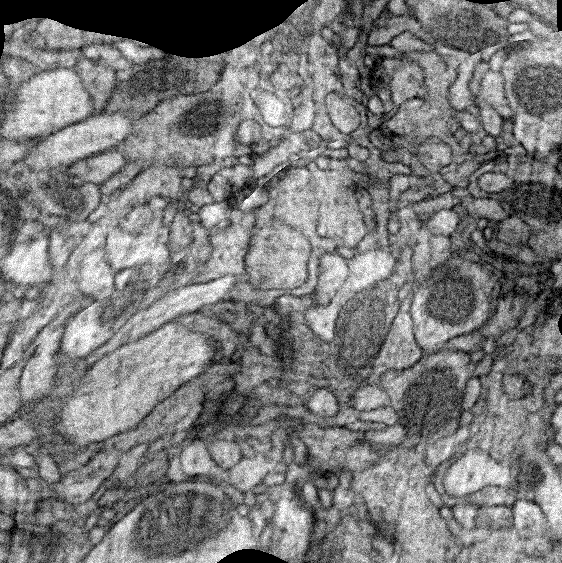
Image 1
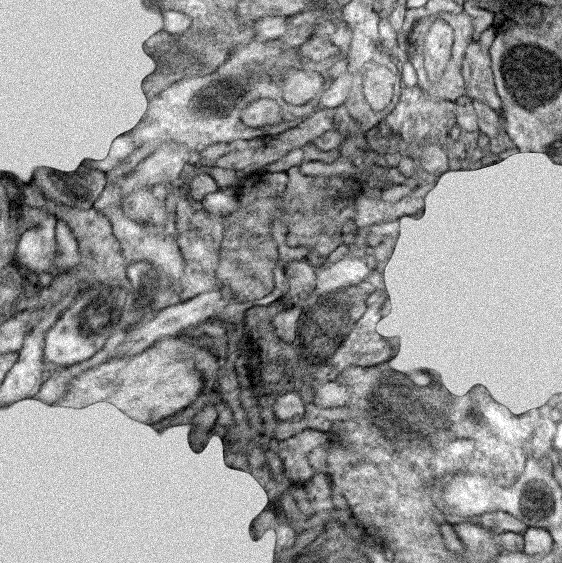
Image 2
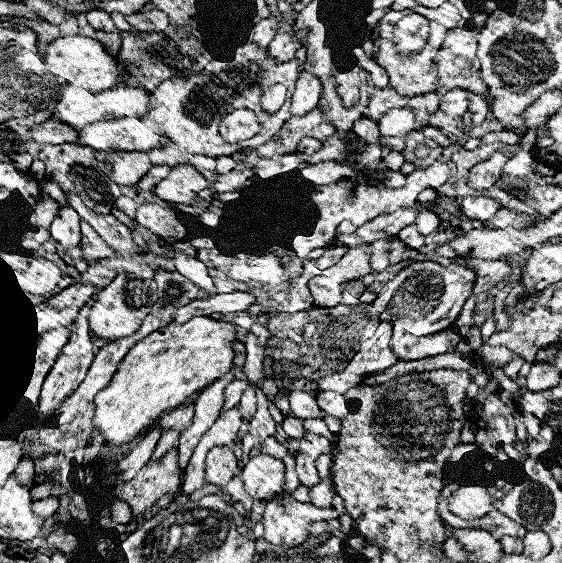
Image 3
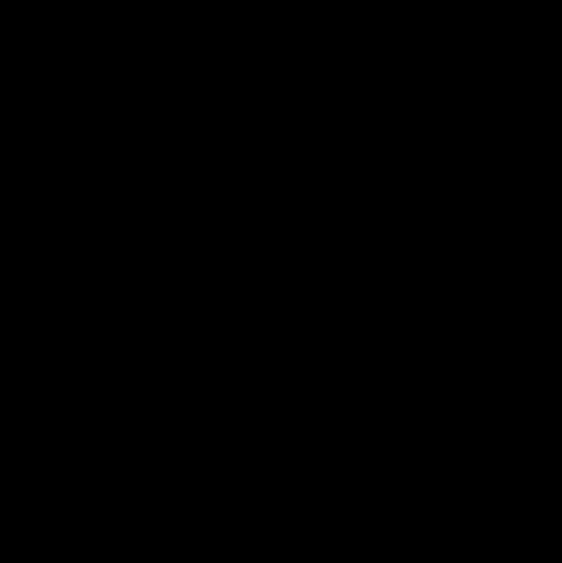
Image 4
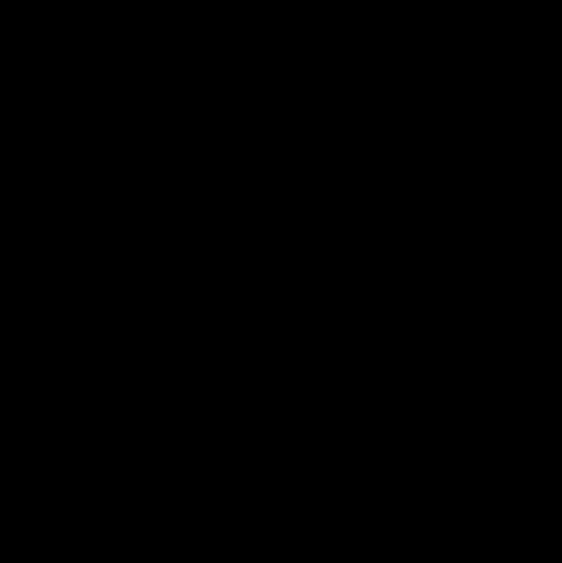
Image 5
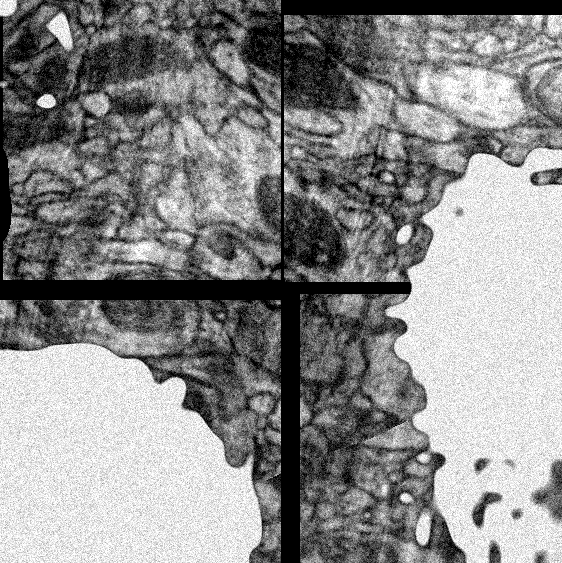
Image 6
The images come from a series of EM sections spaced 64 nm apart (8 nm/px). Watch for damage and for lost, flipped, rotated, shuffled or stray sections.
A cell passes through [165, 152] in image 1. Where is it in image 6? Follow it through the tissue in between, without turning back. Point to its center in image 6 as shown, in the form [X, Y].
[299, 70]

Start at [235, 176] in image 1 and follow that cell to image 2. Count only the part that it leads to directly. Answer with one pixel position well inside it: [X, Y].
[237, 160]

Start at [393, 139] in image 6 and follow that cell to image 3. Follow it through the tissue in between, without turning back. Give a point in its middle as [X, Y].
[183, 183]

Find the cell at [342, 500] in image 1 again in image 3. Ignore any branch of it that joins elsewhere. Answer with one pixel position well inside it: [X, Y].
[322, 496]

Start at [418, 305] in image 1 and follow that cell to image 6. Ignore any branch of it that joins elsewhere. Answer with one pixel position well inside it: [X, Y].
[116, 318]

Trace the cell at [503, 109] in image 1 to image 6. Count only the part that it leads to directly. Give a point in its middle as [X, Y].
[141, 66]

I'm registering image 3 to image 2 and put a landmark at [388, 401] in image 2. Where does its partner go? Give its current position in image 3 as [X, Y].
[392, 417]

